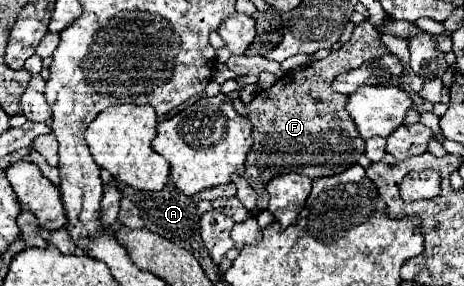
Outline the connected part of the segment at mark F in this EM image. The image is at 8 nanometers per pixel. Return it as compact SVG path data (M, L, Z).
M365 20L365 22L355 26L351 40L343 48L331 52L325 60L311 62L299 74L289 74L289 76L277 80L269 90L261 90L259 94L255 94L255 98L249 104L245 104L241 98L233 100L233 108L241 116L249 118L251 124L253 124L253 148L247 154L243 176L249 180L249 184L257 192L257 208L267 208L267 198L265 198L267 190L265 190L265 186L275 176L281 176L281 174L287 174L287 172L305 174L309 178L335 176L335 174L341 174L341 172L345 172L345 170L349 170L351 166L357 164L359 156L365 150L365 140L359 136L351 116L345 110L347 96L337 94L335 90L331 90L329 84L335 80L337 74L347 72L351 68L359 68L365 60L375 60L375 58L385 56L385 54L389 54L389 52L387 52L387 46L381 44L381 34Z

